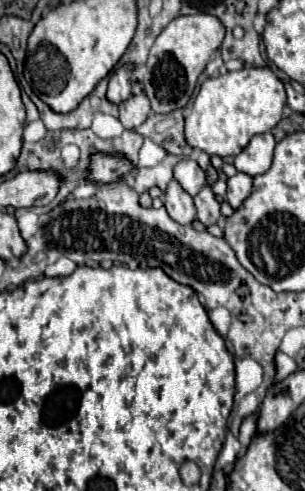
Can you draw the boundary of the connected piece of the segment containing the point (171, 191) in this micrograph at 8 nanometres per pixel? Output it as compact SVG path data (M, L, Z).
M172 178L172 182L166 188L164 206L166 206L168 214L170 214L170 218L180 222L180 224L190 226L192 220L196 218L196 208L194 208L192 196L174 178Z

